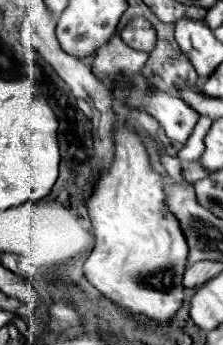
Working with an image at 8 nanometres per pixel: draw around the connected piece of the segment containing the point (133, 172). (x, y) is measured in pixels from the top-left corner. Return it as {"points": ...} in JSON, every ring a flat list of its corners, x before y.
{"points":[[129,126,117,128,113,164,95,184,87,208,97,244,83,266,85,278,127,314,145,314,159,326,169,324,183,304,187,242,177,218,165,210,163,176,151,166,141,138]]}

